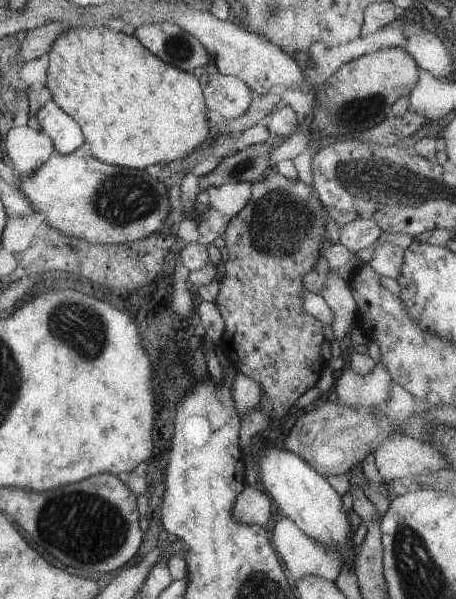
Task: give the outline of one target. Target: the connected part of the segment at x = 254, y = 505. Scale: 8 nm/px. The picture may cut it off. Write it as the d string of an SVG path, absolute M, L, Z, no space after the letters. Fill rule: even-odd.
M246 485L233 504L233 518L241 524L257 524L267 528L271 510L268 494L255 486Z

